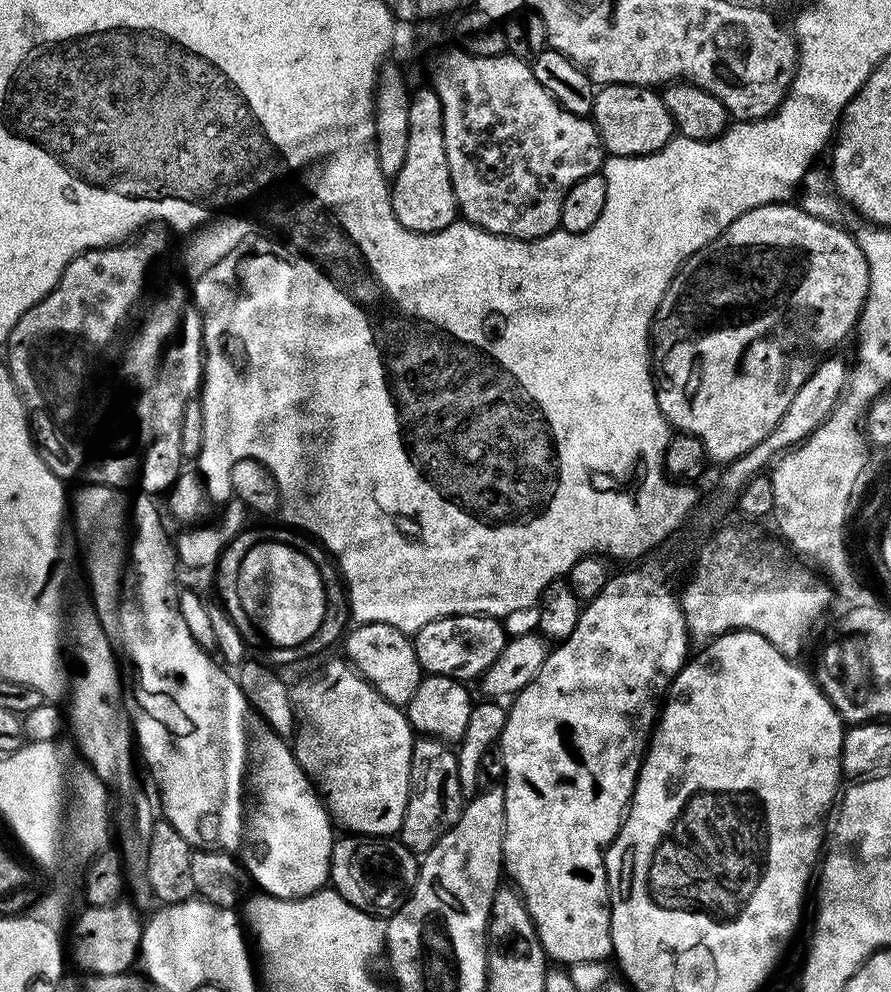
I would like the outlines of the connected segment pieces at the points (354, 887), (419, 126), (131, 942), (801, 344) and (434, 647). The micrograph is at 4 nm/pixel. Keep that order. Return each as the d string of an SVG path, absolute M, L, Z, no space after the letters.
M344 834L344 837L333 839L332 853L330 854L330 870L328 878L331 891L337 892L350 906L358 906L371 916L387 918L393 916L403 904L408 901L412 887L416 884L416 875L420 872L420 860L417 853L411 852L405 844L396 838L360 838L357 844L352 844L353 837Z
M431 86L411 93L410 142L406 145L406 162L391 181L390 195L394 218L415 232L437 232L455 224L458 219L456 195L450 182L450 166L446 162L446 142L442 134L442 102Z
M117 902L110 906L85 907L84 913L72 928L72 956L77 969L85 973L101 976L127 972L137 963L140 955L140 939L144 933L144 920L136 913L132 904Z
M792 202L783 204L767 204L758 206L746 214L742 214L718 238L711 240L702 250L698 250L678 270L678 274L670 282L666 294L656 311L656 319L652 321L650 337L650 359L654 365L656 381L656 397L662 414L676 432L689 432L697 436L706 450L709 461L723 466L746 454L746 450L754 450L762 438L766 438L778 426L782 414L786 414L786 406L790 406L794 394L798 394L798 386L810 378L810 374L820 361L825 359L848 335L853 335L857 327L860 312L868 297L870 274L868 263L858 246L855 235L851 231L843 232L840 224L831 224L822 218L814 218L806 214Z
M458 614L426 622L411 637L414 654L418 654L421 669L430 676L449 676L461 682L476 682L502 654L509 642L503 623L495 616Z

